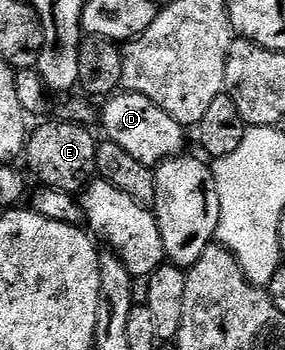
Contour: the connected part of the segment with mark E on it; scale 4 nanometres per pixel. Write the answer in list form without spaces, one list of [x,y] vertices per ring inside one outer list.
[[[71,119],[64,121],[48,121],[31,130],[26,146],[26,158],[32,173],[41,182],[41,186],[50,189],[60,189],[73,195],[83,194],[93,179],[97,176],[96,151],[98,140],[88,130],[87,124]]]

